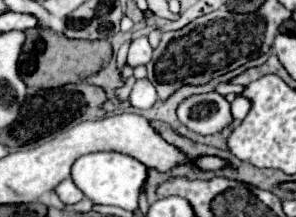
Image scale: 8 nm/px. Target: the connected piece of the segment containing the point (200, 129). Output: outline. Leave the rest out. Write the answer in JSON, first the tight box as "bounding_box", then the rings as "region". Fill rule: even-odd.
{"bounding_box":[178,93,234,135],"region":[[[218,93],[188,97],[178,107],[178,119],[182,121],[182,125],[200,135],[220,133],[234,121],[230,113],[230,103]]]}

